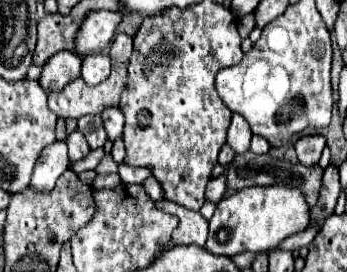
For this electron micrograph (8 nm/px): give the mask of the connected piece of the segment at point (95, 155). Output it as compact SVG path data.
M98 148L98 150L92 150L82 162L78 162L78 164L72 164L72 170L74 172L84 172L84 170L94 170L96 166L98 166L98 162L102 160L102 156L104 156L104 150L102 148Z

